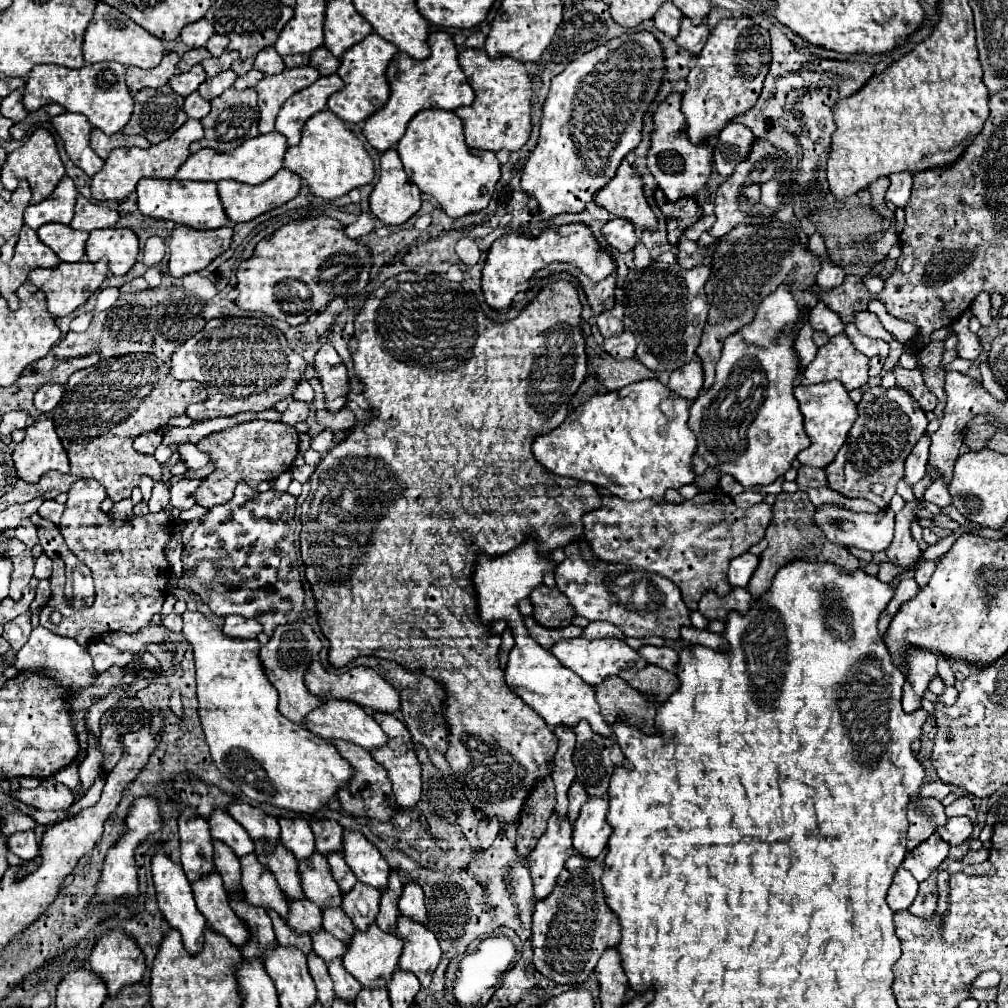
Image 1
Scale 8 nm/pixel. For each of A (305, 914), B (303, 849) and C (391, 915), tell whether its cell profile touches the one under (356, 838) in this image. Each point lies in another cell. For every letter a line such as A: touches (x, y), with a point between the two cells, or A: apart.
A: apart
B: apart
C: touches (387, 881)

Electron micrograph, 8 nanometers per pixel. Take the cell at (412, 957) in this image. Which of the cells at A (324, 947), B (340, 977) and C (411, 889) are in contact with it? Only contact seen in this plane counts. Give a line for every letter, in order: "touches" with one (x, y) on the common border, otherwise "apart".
A: apart
B: apart
C: touches (411, 918)

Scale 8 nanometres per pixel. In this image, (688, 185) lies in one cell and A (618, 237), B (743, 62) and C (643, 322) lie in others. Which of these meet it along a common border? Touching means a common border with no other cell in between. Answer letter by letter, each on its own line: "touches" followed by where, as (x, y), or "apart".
A: apart
B: touches (686, 125)
C: apart

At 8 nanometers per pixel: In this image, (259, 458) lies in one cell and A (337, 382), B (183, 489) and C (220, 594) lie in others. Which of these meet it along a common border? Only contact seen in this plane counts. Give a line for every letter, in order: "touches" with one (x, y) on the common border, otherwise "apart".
A: apart
B: touches (197, 489)
C: touches (234, 492)

